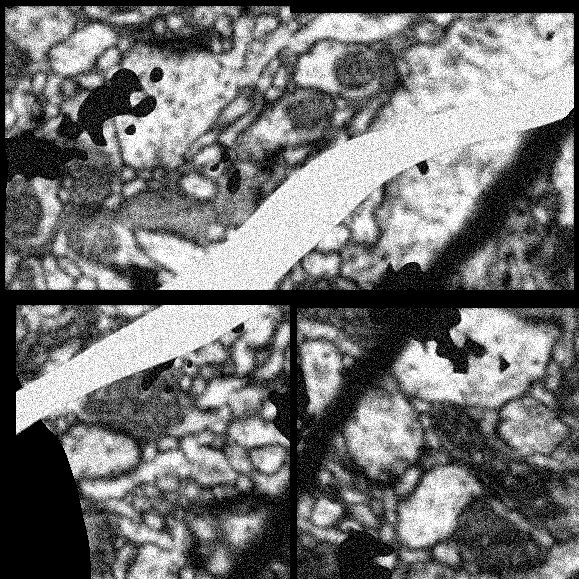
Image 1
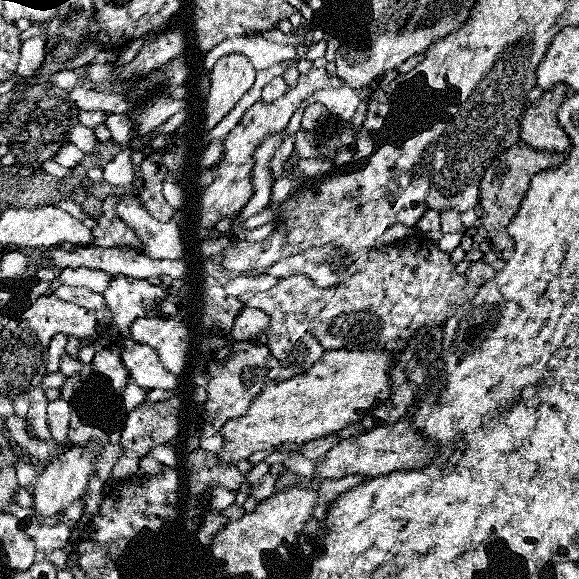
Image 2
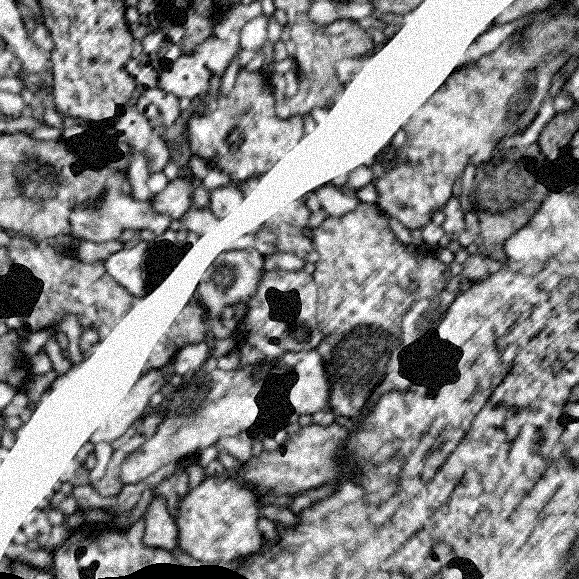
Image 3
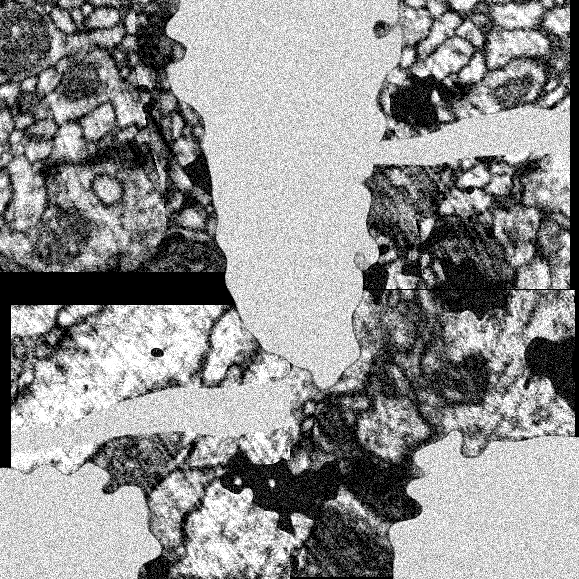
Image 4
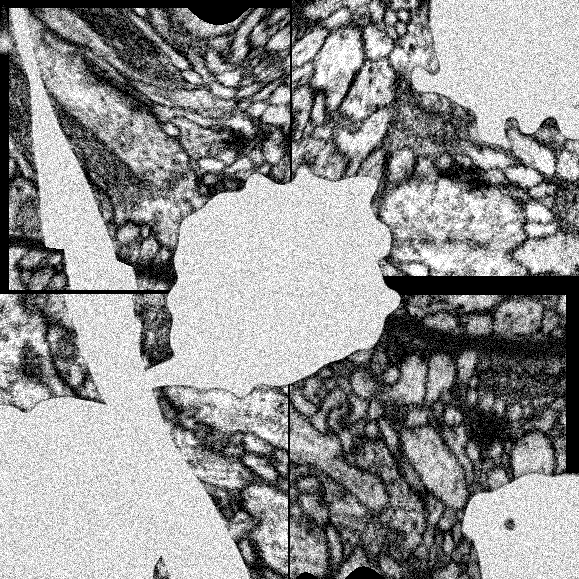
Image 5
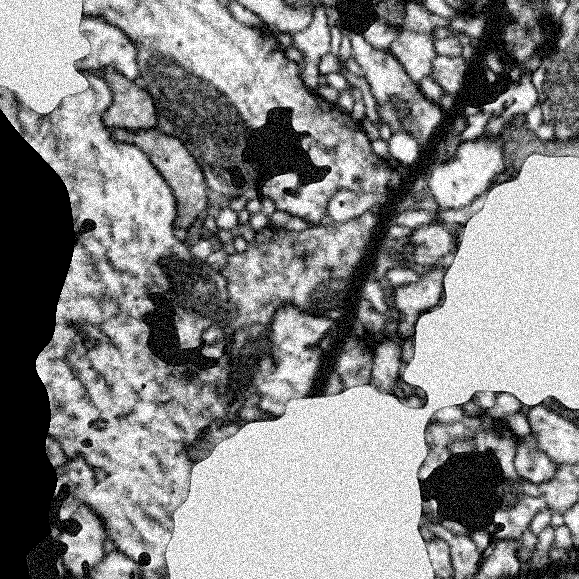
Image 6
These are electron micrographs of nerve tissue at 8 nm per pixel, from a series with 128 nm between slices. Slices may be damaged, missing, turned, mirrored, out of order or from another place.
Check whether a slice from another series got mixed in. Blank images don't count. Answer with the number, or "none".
none

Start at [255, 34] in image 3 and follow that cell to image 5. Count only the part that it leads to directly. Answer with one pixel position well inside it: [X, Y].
[306, 48]

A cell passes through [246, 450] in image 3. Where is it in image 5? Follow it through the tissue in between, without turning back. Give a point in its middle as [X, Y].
[403, 526]

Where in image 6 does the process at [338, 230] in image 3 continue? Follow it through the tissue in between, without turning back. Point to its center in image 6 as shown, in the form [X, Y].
[323, 271]

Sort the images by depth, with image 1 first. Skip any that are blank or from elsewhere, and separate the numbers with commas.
1, 4, 6, 2, 5, 3

